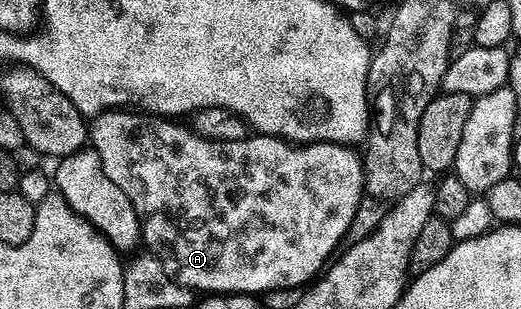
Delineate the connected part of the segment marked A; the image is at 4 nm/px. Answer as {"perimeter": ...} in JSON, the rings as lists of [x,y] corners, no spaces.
{"perimeter":[[[109,109],[107,111],[101,111],[99,115],[95,116],[90,123],[90,147],[91,150],[96,151],[102,157],[102,169],[106,169],[106,177],[110,177],[110,181],[114,181],[114,185],[118,185],[122,189],[122,193],[125,193],[130,198],[130,203],[134,205],[136,216],[139,217],[141,240],[144,245],[147,245],[145,248],[166,269],[166,273],[170,278],[177,279],[181,285],[192,288],[193,292],[196,293],[263,293],[268,290],[278,289],[279,287],[303,288],[305,285],[311,284],[325,270],[326,264],[333,258],[332,250],[344,243],[346,229],[350,229],[350,221],[354,221],[354,213],[360,208],[362,196],[364,195],[364,168],[362,166],[362,159],[357,152],[356,155],[352,152],[355,150],[351,146],[342,143],[306,143],[303,145],[293,145],[287,139],[278,139],[274,135],[262,135],[259,133],[249,134],[248,138],[239,139],[238,141],[214,141],[213,139],[203,139],[203,137],[197,135],[196,132],[192,131],[185,124],[182,126],[176,124],[179,122],[156,115],[146,113],[140,113],[144,115],[138,115],[128,111],[131,110]]]}

